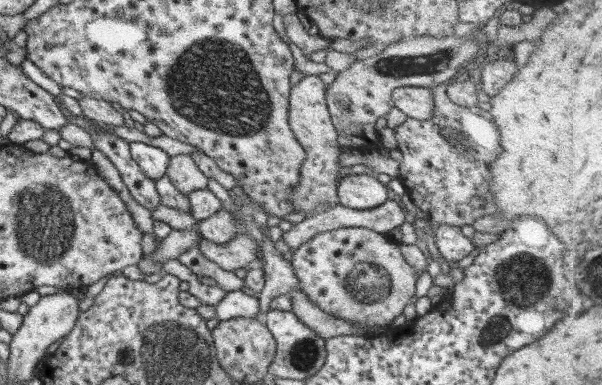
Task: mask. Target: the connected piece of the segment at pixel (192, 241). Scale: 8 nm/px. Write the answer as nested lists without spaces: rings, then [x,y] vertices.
[[[198,228],[171,230],[168,236],[162,238],[158,246],[148,254],[148,257],[154,259],[156,263],[160,263],[160,266],[162,266],[166,259],[177,259],[178,255],[197,246],[200,240],[201,236],[199,235]]]

